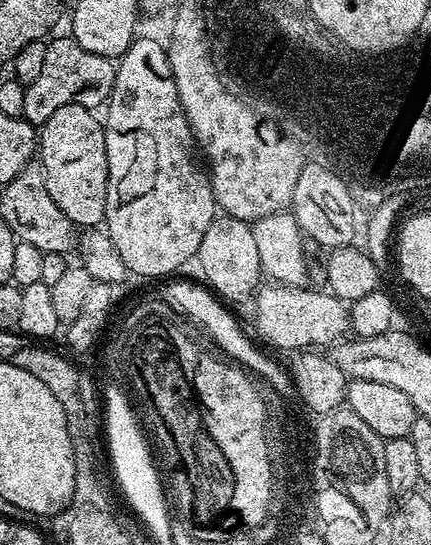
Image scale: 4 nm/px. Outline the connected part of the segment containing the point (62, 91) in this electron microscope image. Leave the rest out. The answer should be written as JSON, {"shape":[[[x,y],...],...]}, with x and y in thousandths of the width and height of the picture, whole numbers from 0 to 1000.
{"shape":[[[167,68],[128,70],[109,83],[109,103],[88,145],[58,158],[53,215],[86,235],[102,231],[104,222],[142,194],[167,187],[209,198],[241,196],[267,154],[271,123],[265,108],[220,103],[220,95],[183,88],[183,81]]]}

